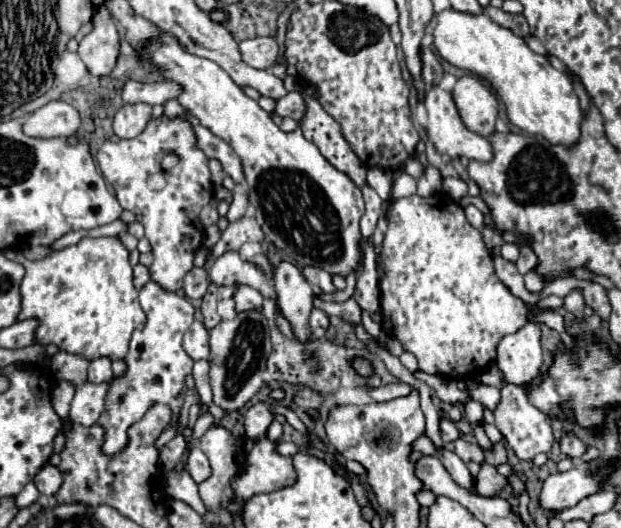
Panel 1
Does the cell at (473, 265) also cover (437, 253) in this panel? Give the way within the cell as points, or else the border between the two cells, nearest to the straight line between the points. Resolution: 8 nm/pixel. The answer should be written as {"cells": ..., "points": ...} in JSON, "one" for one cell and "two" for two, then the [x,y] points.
{"cells":"one","points":[[455,250]]}

